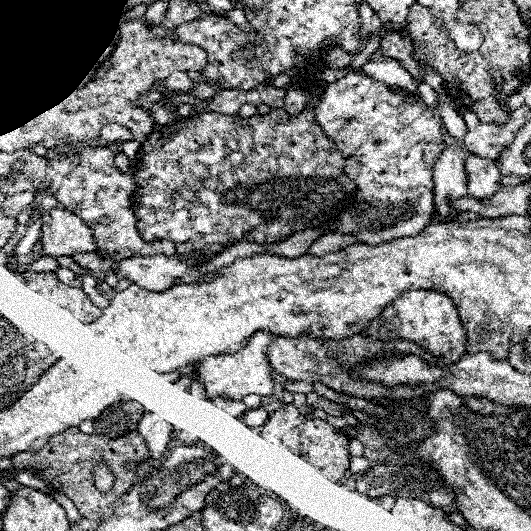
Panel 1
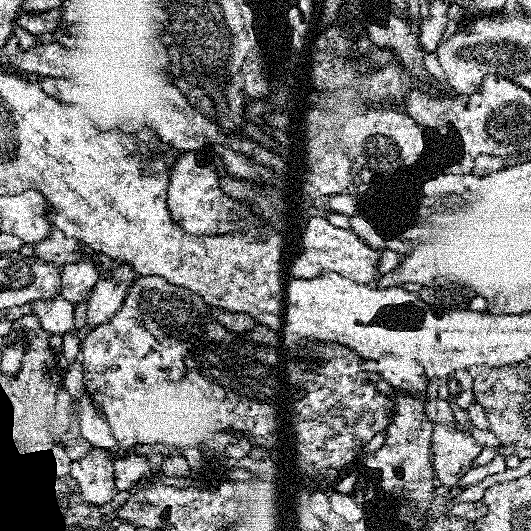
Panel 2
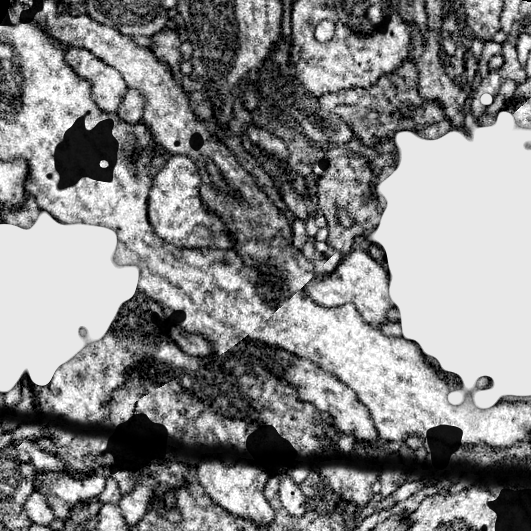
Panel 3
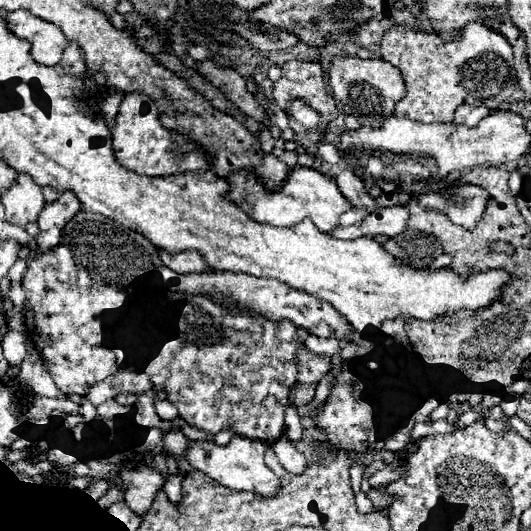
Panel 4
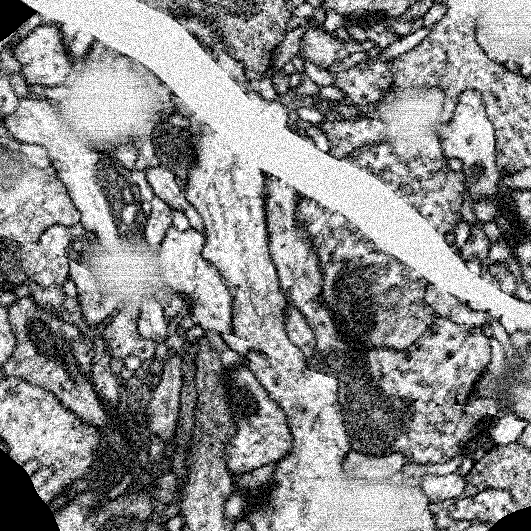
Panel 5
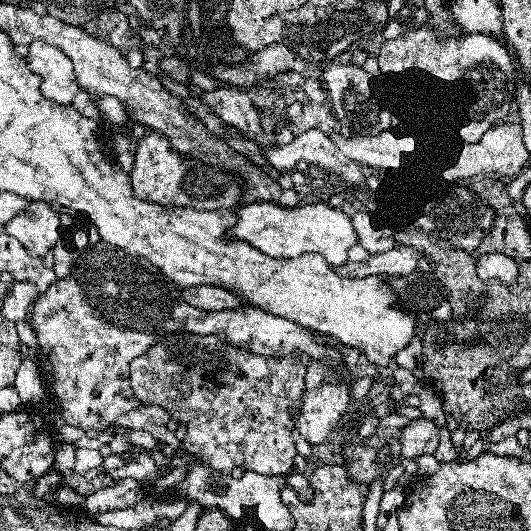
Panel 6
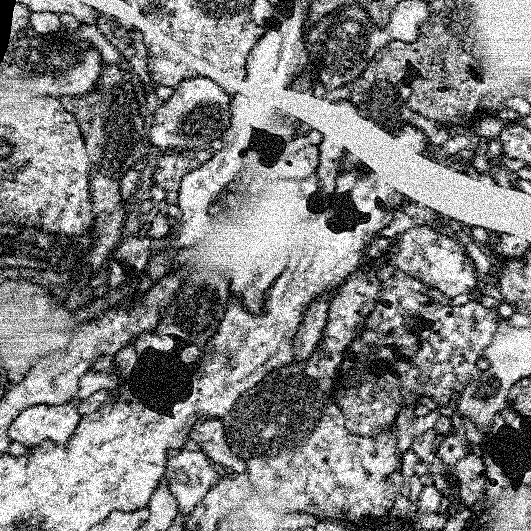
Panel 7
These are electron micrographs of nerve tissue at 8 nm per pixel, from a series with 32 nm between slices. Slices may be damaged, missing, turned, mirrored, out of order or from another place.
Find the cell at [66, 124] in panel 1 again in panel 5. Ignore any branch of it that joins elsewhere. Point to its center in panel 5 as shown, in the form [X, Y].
[448, 57]

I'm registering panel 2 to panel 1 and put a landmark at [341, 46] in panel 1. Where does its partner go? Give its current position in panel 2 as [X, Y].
[161, 470]

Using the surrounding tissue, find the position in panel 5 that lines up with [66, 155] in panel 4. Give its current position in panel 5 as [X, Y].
[318, 489]

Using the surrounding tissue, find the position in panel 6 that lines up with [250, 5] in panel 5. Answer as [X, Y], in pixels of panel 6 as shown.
[486, 396]

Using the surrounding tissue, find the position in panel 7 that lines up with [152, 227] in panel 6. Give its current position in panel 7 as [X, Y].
[224, 372]

